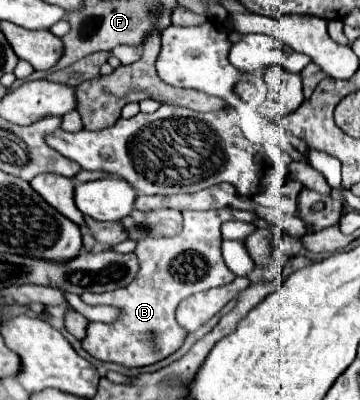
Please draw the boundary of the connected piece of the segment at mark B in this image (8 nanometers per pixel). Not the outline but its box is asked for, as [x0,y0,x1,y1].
[82,208,256,368]

